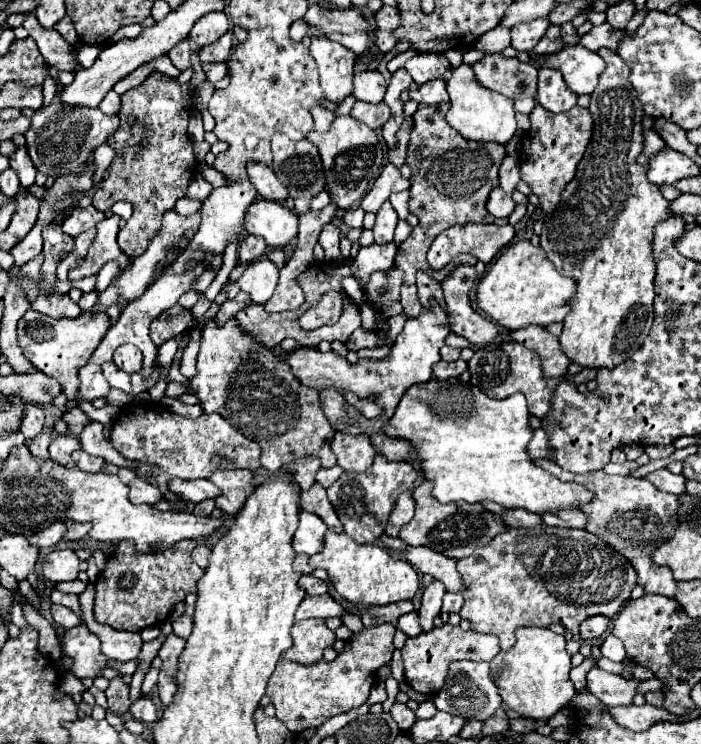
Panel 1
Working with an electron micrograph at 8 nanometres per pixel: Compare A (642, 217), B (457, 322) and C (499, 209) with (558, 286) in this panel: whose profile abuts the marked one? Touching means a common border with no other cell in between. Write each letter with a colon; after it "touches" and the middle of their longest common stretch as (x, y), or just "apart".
A: touches (564, 276)
B: touches (490, 319)
C: apart

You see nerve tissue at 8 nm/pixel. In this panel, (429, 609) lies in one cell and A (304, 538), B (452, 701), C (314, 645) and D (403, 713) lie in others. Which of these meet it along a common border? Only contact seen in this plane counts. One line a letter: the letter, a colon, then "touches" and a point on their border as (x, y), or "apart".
A: apart
B: apart
C: apart
D: apart

